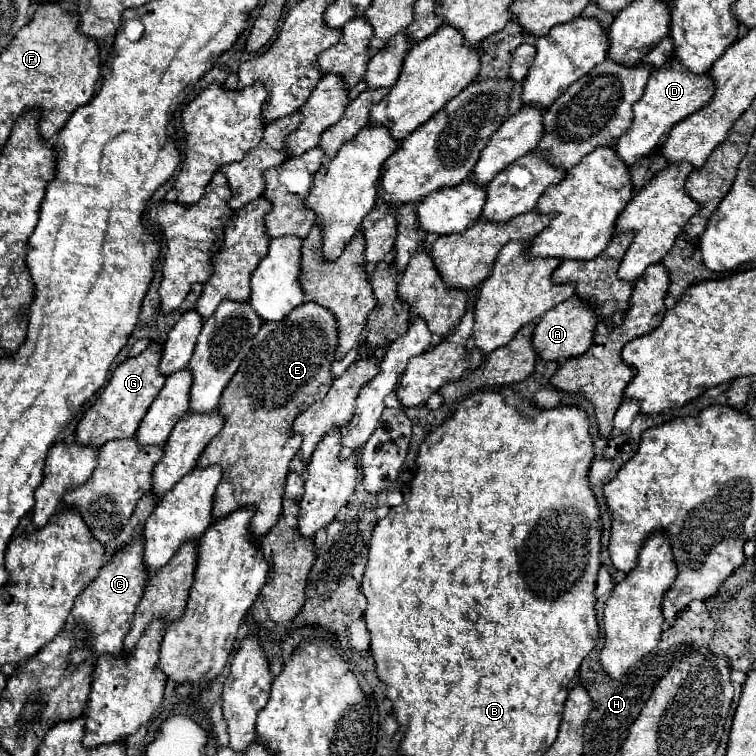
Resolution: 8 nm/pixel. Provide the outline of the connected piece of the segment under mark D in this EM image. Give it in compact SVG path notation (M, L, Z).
M673 58L665 62L663 68L651 70L651 78L647 82L643 98L633 104L633 124L629 132L621 136L621 140L617 140L617 146L615 146L617 156L627 166L635 166L639 160L649 156L655 150L655 146L659 146L669 136L671 126L675 122L687 118L689 114L705 106L711 96L713 96L711 80L707 76L689 76L689 72L685 72L681 64L677 64L677 60Z

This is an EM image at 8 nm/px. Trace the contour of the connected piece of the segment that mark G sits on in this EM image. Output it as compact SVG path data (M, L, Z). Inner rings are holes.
M151 344L147 346L139 356L125 360L115 368L111 374L107 386L99 394L99 398L93 402L93 406L85 412L81 422L77 424L77 444L85 446L103 446L107 440L121 440L121 438L133 438L145 412L149 410L151 402L161 392L165 378L159 374L159 356L161 346Z

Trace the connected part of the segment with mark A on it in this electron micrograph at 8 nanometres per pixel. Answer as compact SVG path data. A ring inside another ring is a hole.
M571 296L569 300L561 302L559 306L551 308L541 316L541 320L535 324L531 344L541 360L563 364L573 356L581 356L581 352L585 352L591 346L595 324L597 316L593 314L593 308L589 308L579 296Z

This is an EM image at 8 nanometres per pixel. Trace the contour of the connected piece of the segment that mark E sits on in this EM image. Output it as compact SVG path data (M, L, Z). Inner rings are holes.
M313 302L297 306L285 320L261 324L249 356L245 356L241 368L221 394L219 414L225 424L199 458L201 468L211 464L223 468L223 478L213 500L213 520L253 506L255 516L249 530L255 538L263 538L277 524L289 464L301 446L301 436L293 434L291 424L299 412L329 392L335 348L337 324L333 314Z

